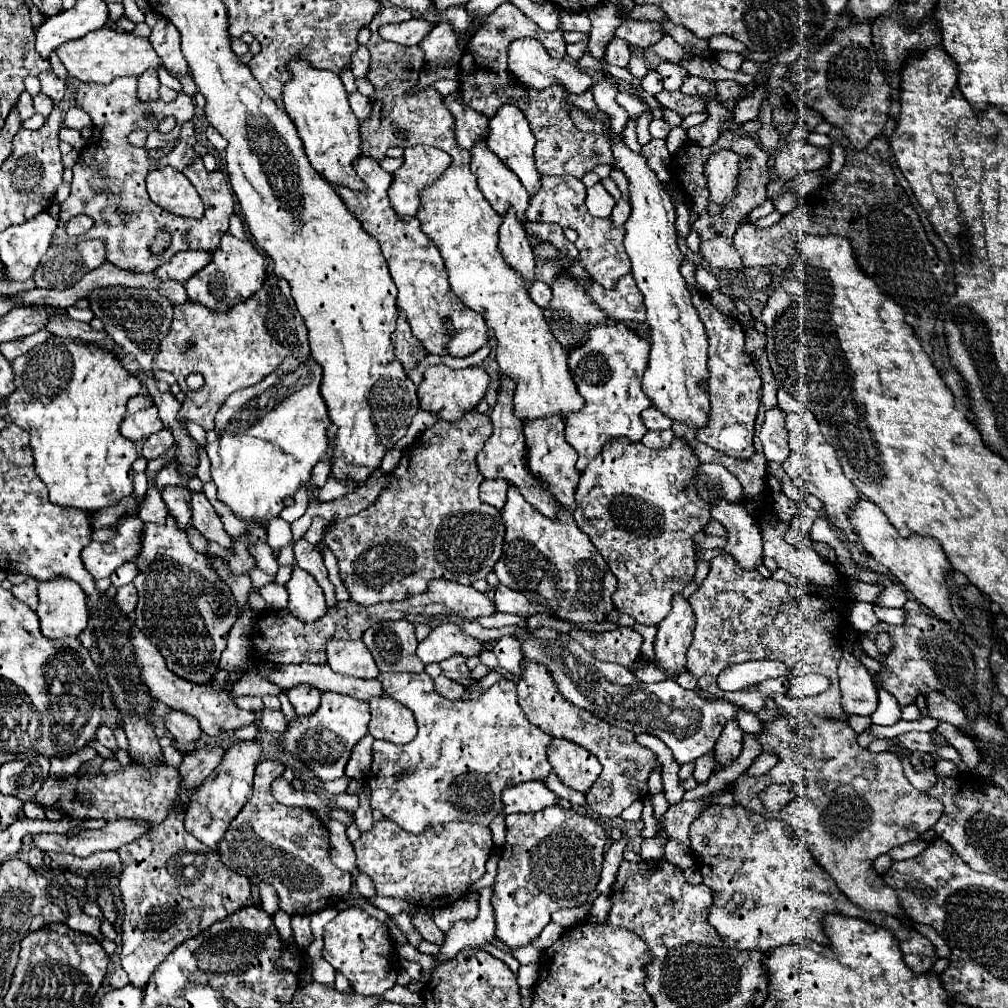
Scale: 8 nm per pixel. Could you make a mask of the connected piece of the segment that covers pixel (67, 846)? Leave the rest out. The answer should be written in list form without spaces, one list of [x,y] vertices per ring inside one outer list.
[[[117,819],[117,821],[111,821],[107,823],[103,829],[97,829],[97,831],[79,831],[75,835],[69,835],[69,833],[37,833],[33,835],[33,845],[43,851],[43,853],[71,853],[71,855],[77,855],[77,857],[89,857],[91,853],[95,851],[107,851],[107,849],[119,849],[121,845],[125,843],[131,843],[135,839],[139,839],[141,835],[145,835],[145,829],[147,829],[147,823],[133,823],[133,819]]]

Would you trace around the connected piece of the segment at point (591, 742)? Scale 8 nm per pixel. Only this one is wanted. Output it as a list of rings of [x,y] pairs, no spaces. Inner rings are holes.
[[[529,659],[521,661],[517,693],[519,693],[519,705],[533,725],[545,729],[553,737],[565,737],[569,741],[575,741],[577,745],[591,751],[603,765],[599,779],[587,791],[587,801],[593,811],[597,811],[599,815],[605,815],[605,817],[617,817],[633,801],[645,799],[649,773],[653,767],[657,767],[657,757],[653,751],[637,745],[637,741],[631,733],[615,729],[613,725],[597,719],[595,715],[591,715],[589,711],[585,711],[581,707],[573,707],[557,691],[557,685],[553,683],[553,675],[549,675],[549,671],[545,671],[545,667],[541,667],[537,663],[529,663]]]

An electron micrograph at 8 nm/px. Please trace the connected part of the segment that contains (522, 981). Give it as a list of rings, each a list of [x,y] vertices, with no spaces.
[[[521,965],[517,973],[517,983],[521,987],[531,987],[537,981],[537,967],[535,965]]]

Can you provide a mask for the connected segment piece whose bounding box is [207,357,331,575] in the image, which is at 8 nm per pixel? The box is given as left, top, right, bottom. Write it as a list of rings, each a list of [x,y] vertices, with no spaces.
[[[289,357],[277,367],[277,371],[273,371],[261,383],[233,393],[215,415],[219,449],[217,443],[213,443],[207,447],[207,453],[211,459],[211,477],[219,489],[217,499],[221,499],[221,503],[225,503],[231,509],[231,513],[245,523],[247,531],[245,535],[233,539],[233,545],[229,549],[221,549],[217,543],[207,541],[207,559],[225,561],[231,575],[249,575],[249,571],[257,567],[257,561],[253,559],[249,549],[257,543],[267,543],[267,525],[283,511],[285,497],[291,497],[301,487],[301,483],[311,481],[311,471],[315,463],[319,463],[327,455],[327,427],[331,425],[331,419],[325,399],[319,393],[319,385],[321,367],[313,359],[299,361]]]

